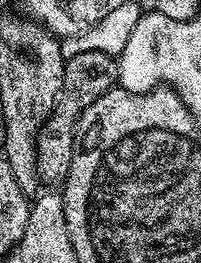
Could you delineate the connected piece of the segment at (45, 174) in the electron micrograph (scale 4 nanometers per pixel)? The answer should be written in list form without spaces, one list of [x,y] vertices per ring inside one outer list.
[[[88,51],[69,57],[64,62],[64,83],[59,83],[56,107],[40,130],[36,141],[36,159],[40,182],[45,187],[56,188],[68,181],[68,173],[78,149],[78,127],[84,117],[84,110],[94,104],[107,90],[118,82],[118,62],[106,52]]]

